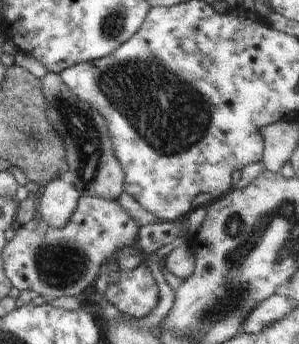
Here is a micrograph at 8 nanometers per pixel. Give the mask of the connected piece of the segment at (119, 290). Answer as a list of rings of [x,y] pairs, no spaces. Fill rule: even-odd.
[[[146,263],[131,271],[117,269],[121,277],[116,284],[109,282],[105,299],[117,311],[131,319],[145,317],[159,301],[159,290]]]

